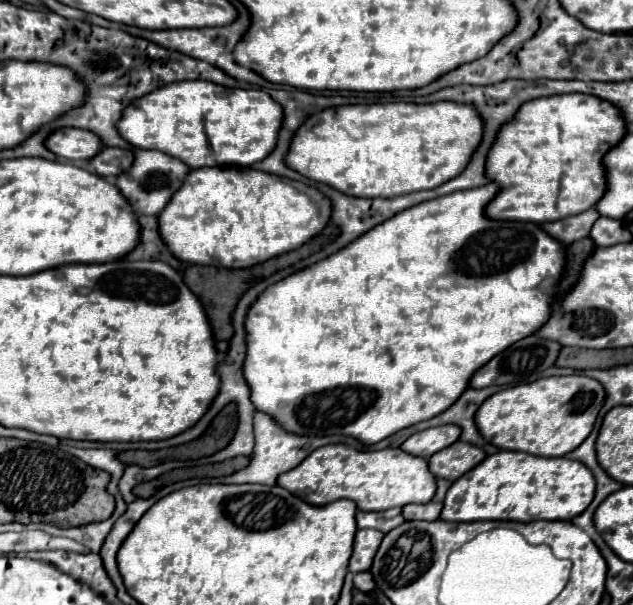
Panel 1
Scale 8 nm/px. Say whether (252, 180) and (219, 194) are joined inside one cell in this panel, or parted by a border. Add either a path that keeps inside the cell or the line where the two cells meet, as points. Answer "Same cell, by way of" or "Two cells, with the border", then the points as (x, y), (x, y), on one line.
Same cell, by way of (223, 202)

